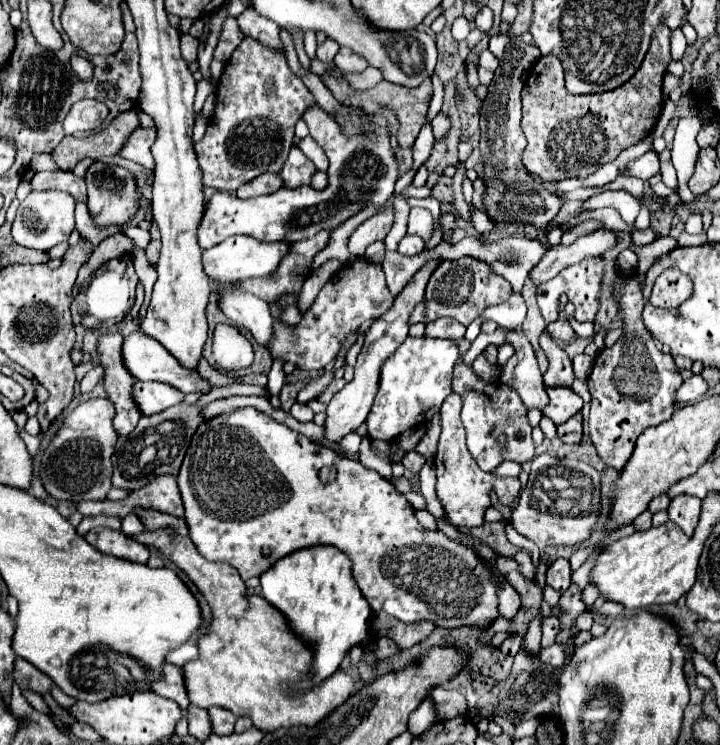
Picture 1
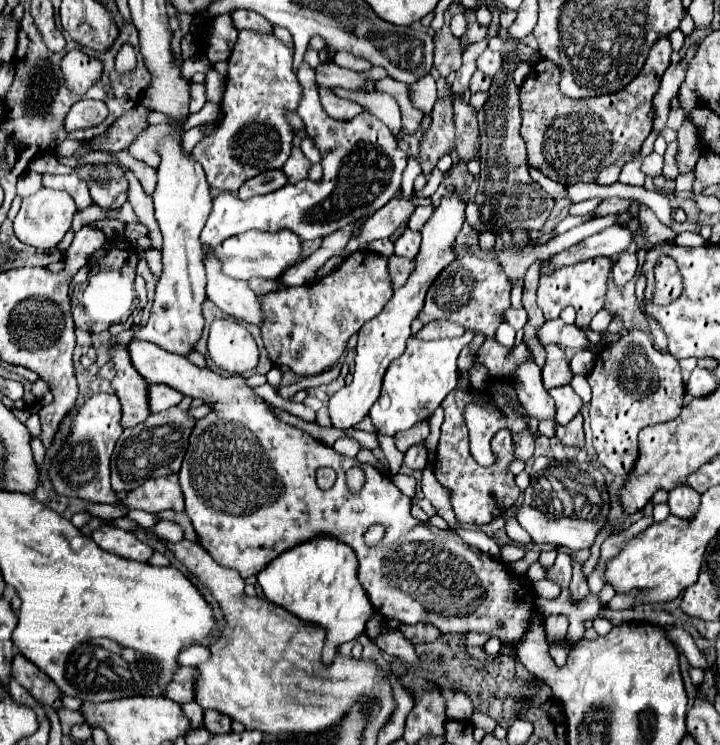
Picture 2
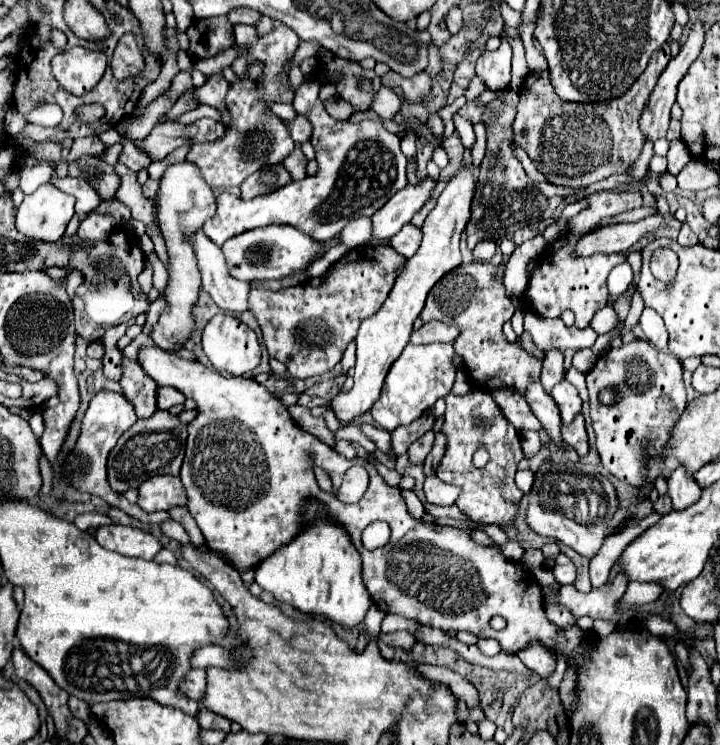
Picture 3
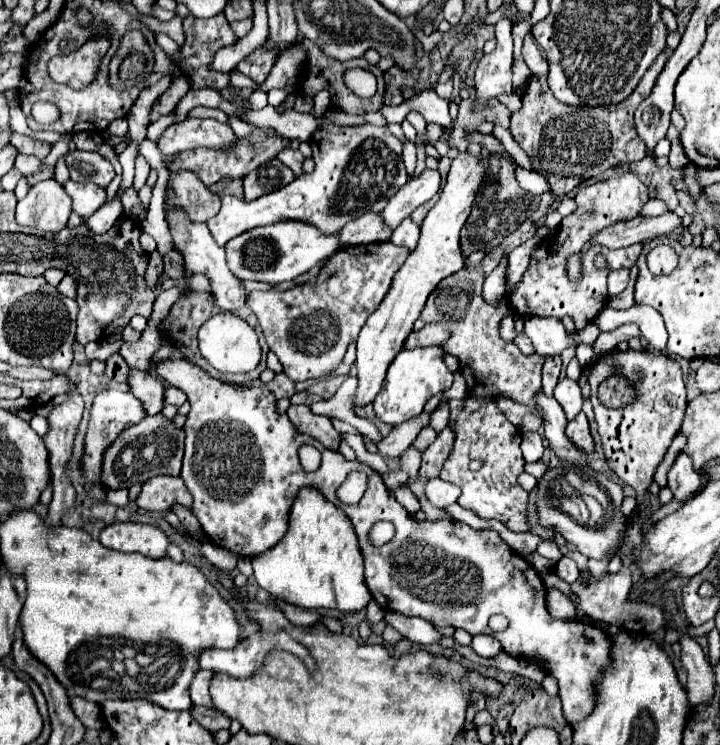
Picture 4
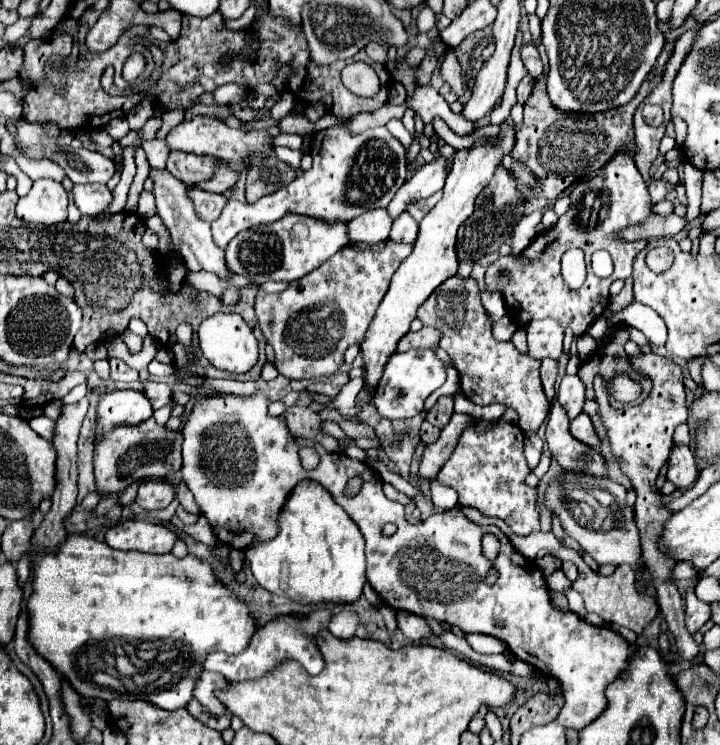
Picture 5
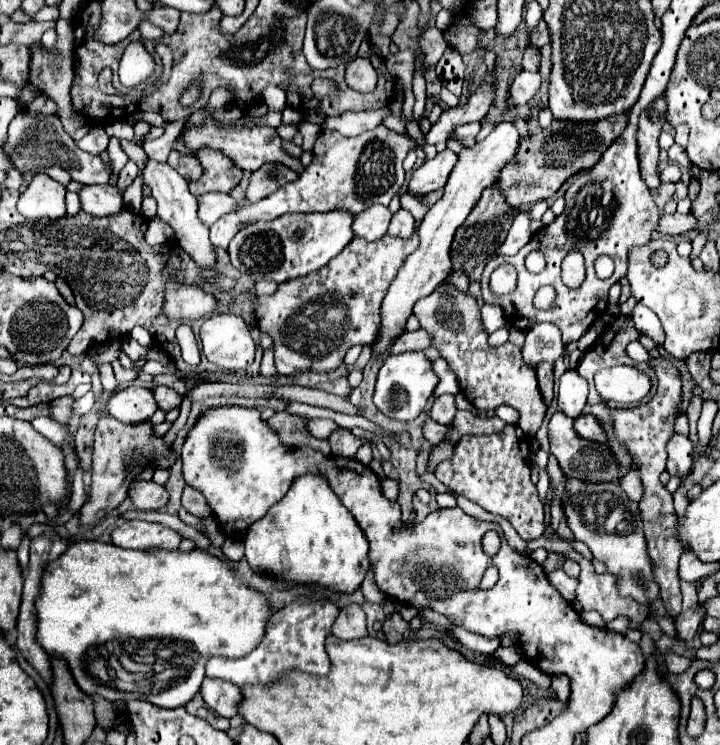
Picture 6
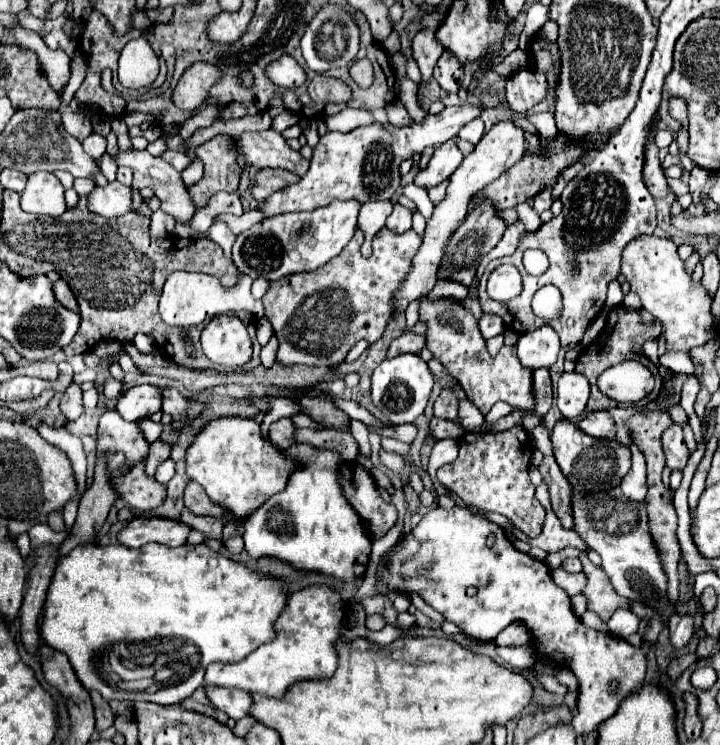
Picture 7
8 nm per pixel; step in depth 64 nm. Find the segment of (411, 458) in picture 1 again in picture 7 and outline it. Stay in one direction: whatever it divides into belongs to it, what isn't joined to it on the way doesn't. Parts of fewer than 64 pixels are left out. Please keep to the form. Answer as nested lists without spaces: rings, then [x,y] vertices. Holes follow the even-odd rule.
[[[432,418],[430,428],[432,428],[432,432],[434,432],[434,436],[436,436],[438,440],[442,440],[442,438],[460,440],[460,436],[464,434],[464,428],[462,428],[458,422],[454,422],[454,420],[444,420],[444,418]]]

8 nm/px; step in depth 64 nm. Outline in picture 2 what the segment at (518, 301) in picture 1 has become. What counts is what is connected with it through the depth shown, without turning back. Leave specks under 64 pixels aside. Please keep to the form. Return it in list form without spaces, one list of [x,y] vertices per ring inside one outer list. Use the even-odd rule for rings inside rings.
[[[510,308],[506,312],[506,322],[514,328],[514,330],[522,330],[526,324],[526,310],[524,308]]]

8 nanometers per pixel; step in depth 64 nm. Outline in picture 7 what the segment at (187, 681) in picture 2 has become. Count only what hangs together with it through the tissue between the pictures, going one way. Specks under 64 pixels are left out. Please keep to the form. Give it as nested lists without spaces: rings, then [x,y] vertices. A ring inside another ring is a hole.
[[[206,688],[208,698],[216,708],[224,710],[230,718],[240,720],[250,714],[252,708],[252,696],[248,692],[240,692],[236,688]]]

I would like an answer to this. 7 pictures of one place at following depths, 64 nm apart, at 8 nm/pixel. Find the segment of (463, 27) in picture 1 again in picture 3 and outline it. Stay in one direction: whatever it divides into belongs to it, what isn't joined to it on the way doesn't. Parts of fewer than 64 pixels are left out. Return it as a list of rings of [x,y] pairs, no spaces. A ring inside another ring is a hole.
[[[452,6],[446,14],[446,26],[450,30],[450,34],[456,34],[462,28],[462,10],[460,6]]]

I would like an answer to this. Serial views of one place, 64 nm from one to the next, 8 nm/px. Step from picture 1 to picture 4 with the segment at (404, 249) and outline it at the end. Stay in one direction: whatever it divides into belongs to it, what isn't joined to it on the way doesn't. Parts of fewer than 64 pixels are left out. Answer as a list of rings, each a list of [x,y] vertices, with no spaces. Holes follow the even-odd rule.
[[[404,218],[400,222],[400,226],[392,232],[392,238],[390,242],[398,244],[398,246],[406,246],[406,248],[414,248],[416,246],[416,240],[420,236],[420,226],[412,222],[412,218]]]

